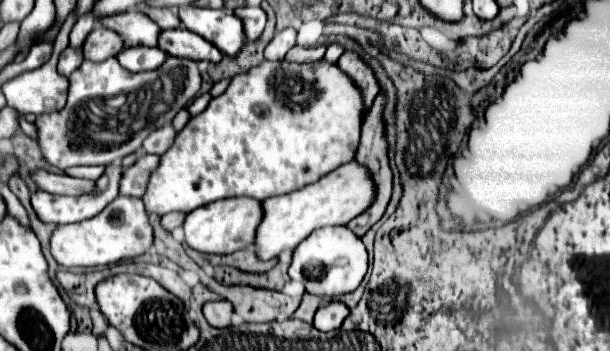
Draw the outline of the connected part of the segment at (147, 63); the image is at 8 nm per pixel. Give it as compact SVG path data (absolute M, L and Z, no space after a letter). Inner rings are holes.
M137 46L137 48L121 50L117 60L129 72L149 72L149 70L157 70L167 60L167 54L161 52L161 48Z

